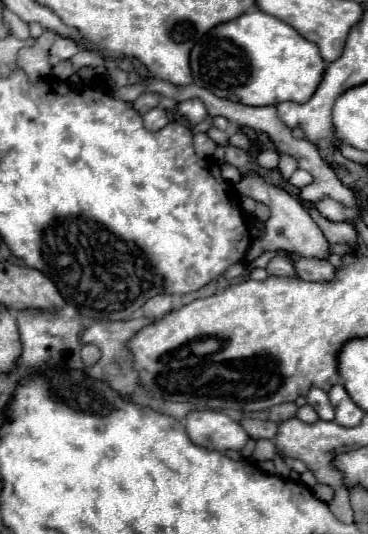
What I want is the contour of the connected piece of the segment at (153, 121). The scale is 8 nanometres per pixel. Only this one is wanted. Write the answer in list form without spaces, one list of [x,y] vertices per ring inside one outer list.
[[[152,108],[150,112],[144,114],[144,126],[152,132],[164,128],[166,124],[168,124],[168,116],[166,116],[166,110],[162,110],[162,108]]]

